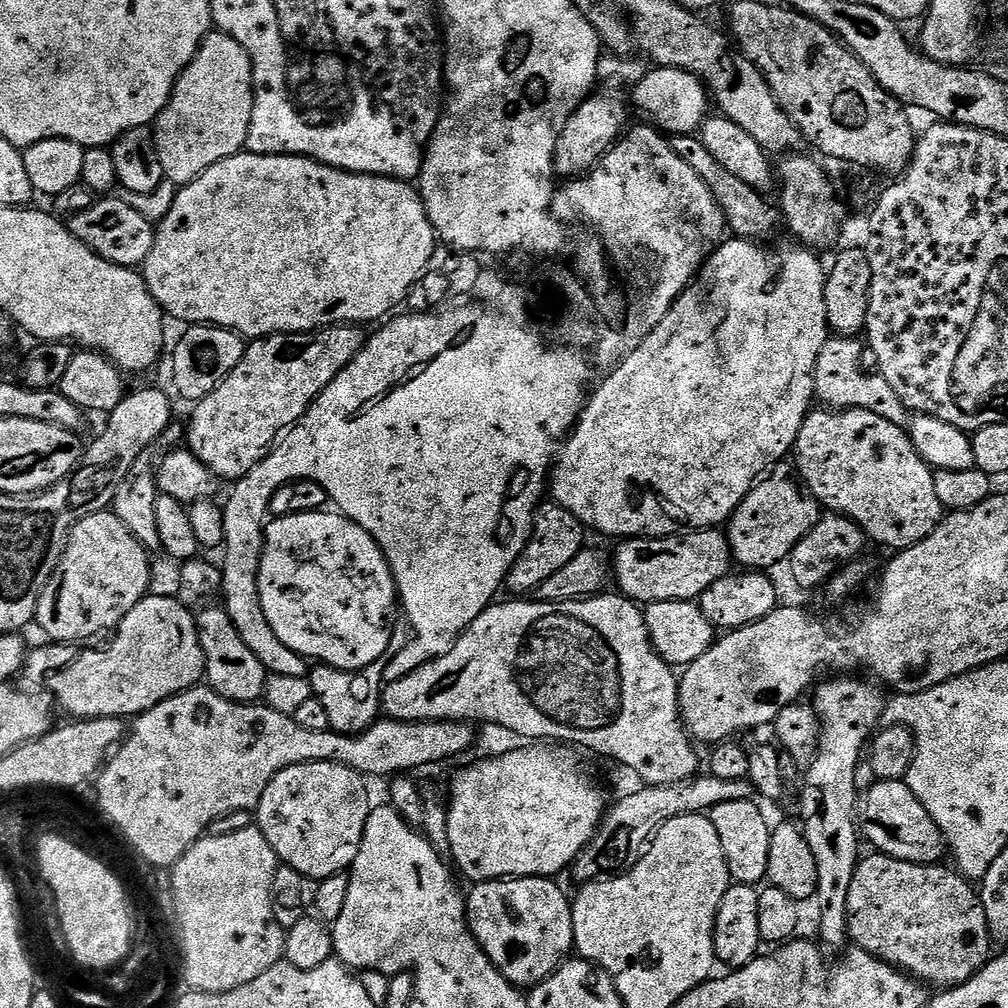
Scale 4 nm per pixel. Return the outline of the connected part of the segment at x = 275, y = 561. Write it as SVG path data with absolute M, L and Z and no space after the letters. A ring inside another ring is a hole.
M306 511L300 514L277 517L265 527L264 548L263 554L260 556L259 574L257 576L259 582L258 598L271 629L274 630L279 640L288 649L294 650L295 653L307 660L325 663L328 667L335 668L336 671L362 672L368 669L366 667L378 661L384 654L386 656L387 652L391 649L390 642L394 630L394 610L396 608L397 611L398 608L396 583L392 572L388 568L384 552L378 546L373 536L364 527L358 526L357 523L343 513L333 512L334 514L332 514L328 511Z

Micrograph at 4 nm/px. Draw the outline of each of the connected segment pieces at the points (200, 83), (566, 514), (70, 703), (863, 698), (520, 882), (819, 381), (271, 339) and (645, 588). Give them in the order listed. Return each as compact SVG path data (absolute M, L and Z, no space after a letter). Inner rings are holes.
M213 30L196 51L196 57L188 69L180 75L176 88L168 99L168 105L154 121L154 135L158 158L162 158L164 179L170 185L183 186L199 178L210 166L237 155L248 143L250 118L252 117L252 63L242 46L225 32Z
M555 502L541 503L536 509L536 523L532 526L532 534L528 537L528 545L524 547L517 560L508 571L506 588L516 592L512 594L530 594L547 582L551 575L562 570L585 547L586 529L570 510Z
M149 594L126 614L112 642L100 650L86 650L76 660L68 644L49 643L29 651L24 676L45 689L75 719L134 718L166 698L195 688L204 676L204 651L195 615L179 599ZM60 662L70 662L60 669Z
M836 678L840 680L828 680L821 683L815 689L816 701L814 707L816 717L820 720L820 747L816 749L816 758L807 765L804 776L804 792L808 796L816 796L805 810L802 831L810 850L814 854L814 862L818 866L818 886L816 887L815 903L820 903L820 936L819 939L825 945L836 948L839 944L847 945L848 935L848 891L850 882L854 878L854 870L861 855L858 839L858 792L856 796L856 763L861 763L862 753L866 745L871 741L878 725L882 720L882 713L886 707L885 697L880 697L881 689L875 683L864 680L844 680L848 678Z
M517 876L485 880L467 893L466 915L472 937L511 984L542 983L573 951L570 896L556 883L555 879L542 876Z
M855 337L829 338L818 356L818 364L814 370L816 400L832 410L861 408L870 410L870 414L878 414L878 418L886 418L886 422L907 425L910 420L908 408L902 402L902 398L894 394L894 389L891 388L890 382L886 382L884 376L864 367L861 362L863 351L863 343Z
M333 326L331 328L321 328L319 332L293 332L291 334L277 334L274 336L265 336L263 338L256 338L245 347L244 357L242 362L238 362L235 370L208 396L199 400L191 410L192 421L188 424L188 444L186 444L187 451L194 453L202 463L213 472L221 481L235 482L243 478L250 470L254 470L254 466L258 466L258 462L262 462L268 457L269 452L272 451L274 445L281 439L282 434L287 433L293 424L302 419L308 413L313 402L320 397L322 390L326 390L326 386L330 386L330 382L334 382L334 378L338 375L351 360L360 353L366 339L365 333L356 326Z
M689 530L678 536L628 538L617 544L620 545L617 546L616 557L612 560L612 568L616 571L616 584L620 587L617 589L629 600L635 600L644 606L667 600L699 601L700 595L706 589L729 575L734 568L728 537L720 530Z

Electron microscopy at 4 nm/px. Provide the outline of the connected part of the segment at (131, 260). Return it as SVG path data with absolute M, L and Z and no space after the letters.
M97 199L90 206L90 210L82 210L78 214L67 217L66 227L94 254L106 258L123 268L139 269L144 259L152 252L156 241L156 229L153 221L148 221L138 209L124 200Z

